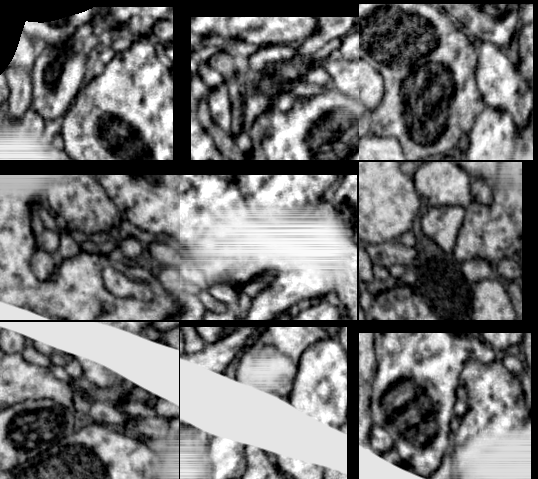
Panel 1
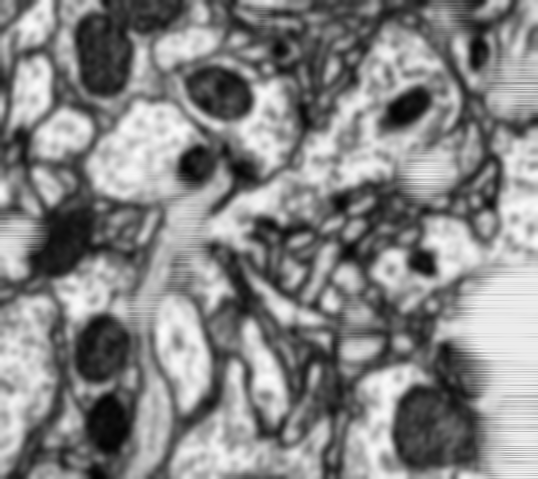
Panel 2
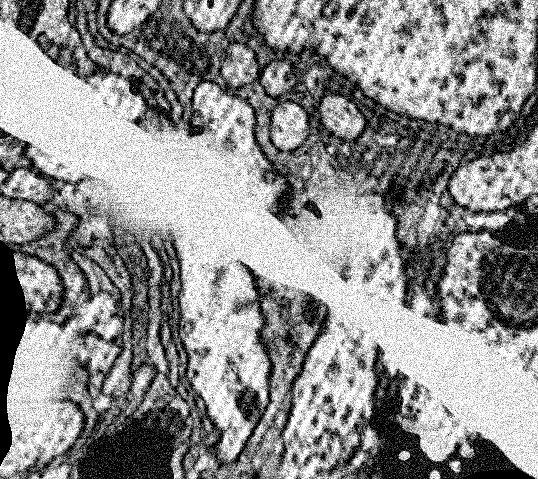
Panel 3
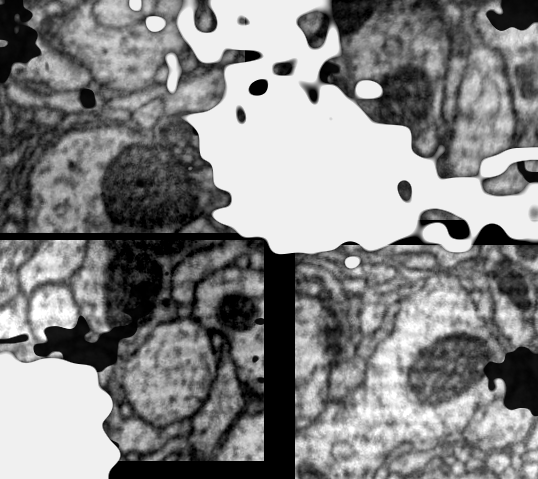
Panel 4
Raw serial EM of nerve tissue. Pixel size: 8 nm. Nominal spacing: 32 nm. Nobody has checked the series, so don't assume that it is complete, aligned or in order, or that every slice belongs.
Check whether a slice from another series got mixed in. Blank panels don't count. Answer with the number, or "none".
3

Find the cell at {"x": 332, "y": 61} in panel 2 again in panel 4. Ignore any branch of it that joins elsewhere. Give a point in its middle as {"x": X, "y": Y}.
{"x": 370, "y": 316}

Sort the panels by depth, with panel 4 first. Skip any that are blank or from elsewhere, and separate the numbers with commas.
4, 1, 2

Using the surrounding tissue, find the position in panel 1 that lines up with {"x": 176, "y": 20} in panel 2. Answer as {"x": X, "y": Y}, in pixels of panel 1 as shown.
{"x": 361, "y": 47}

